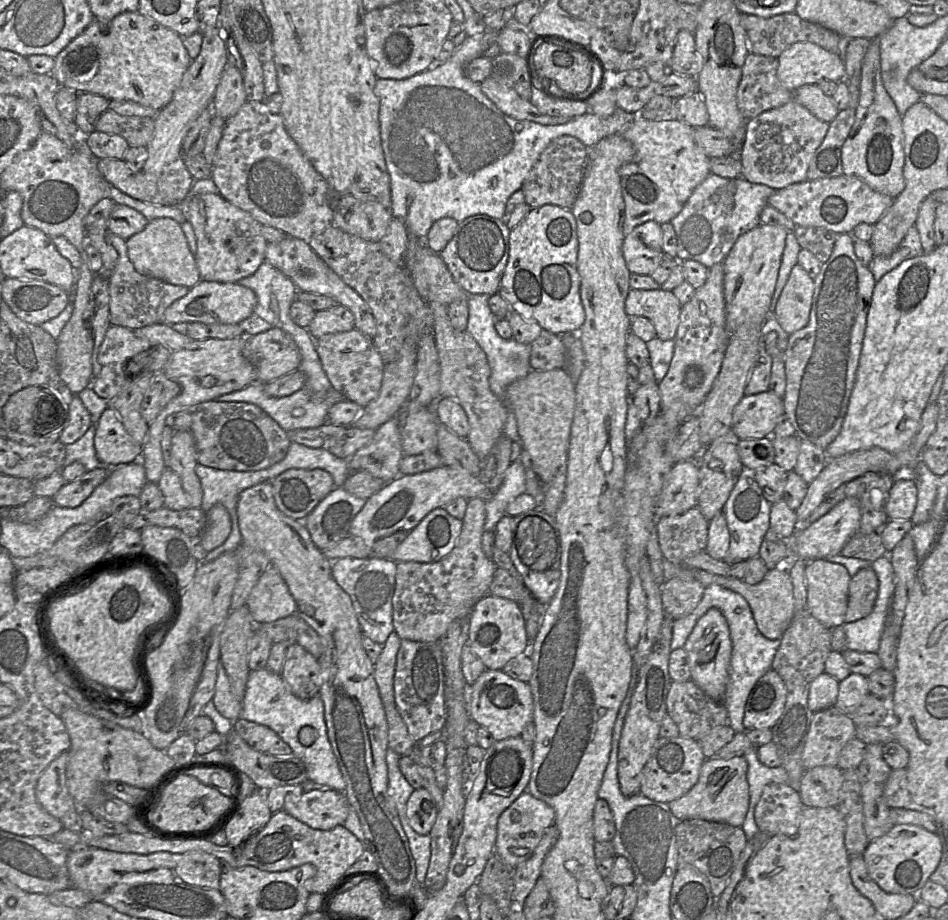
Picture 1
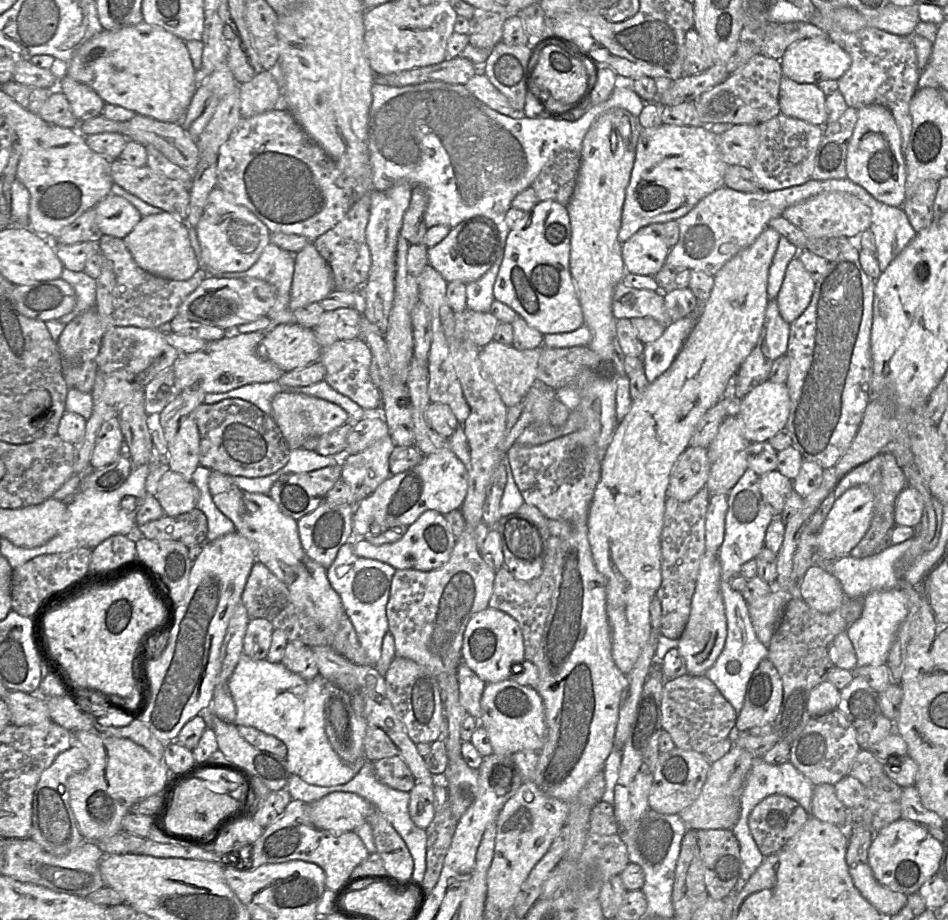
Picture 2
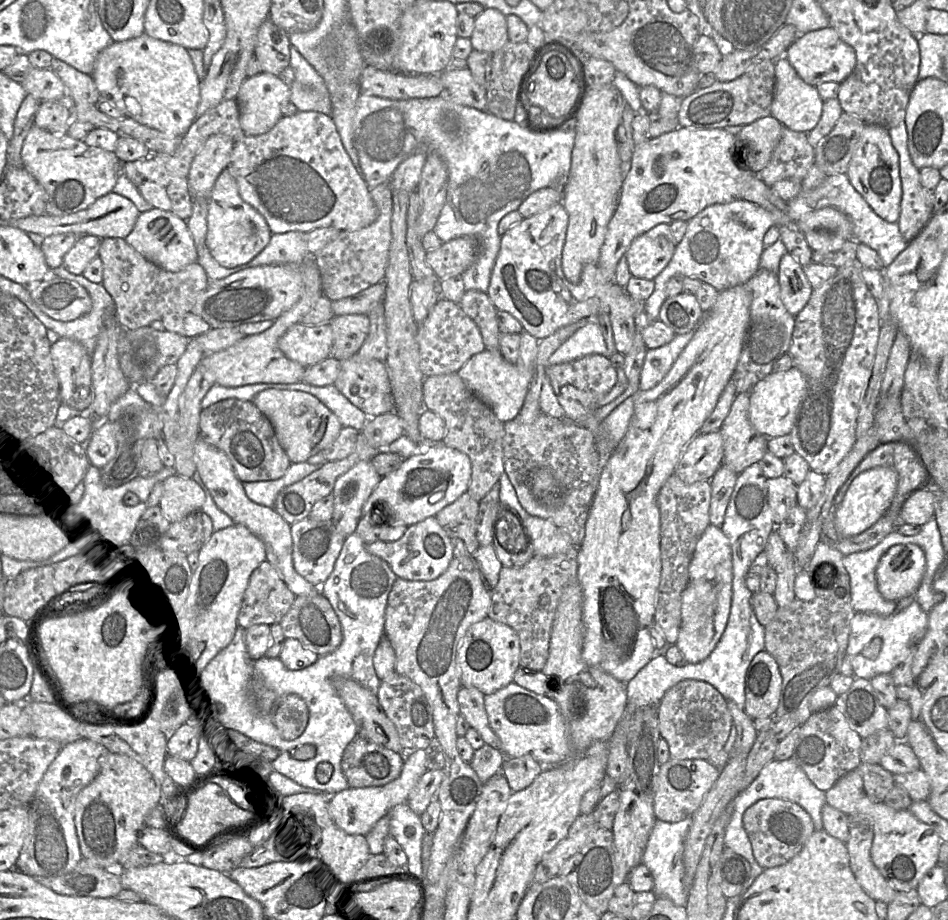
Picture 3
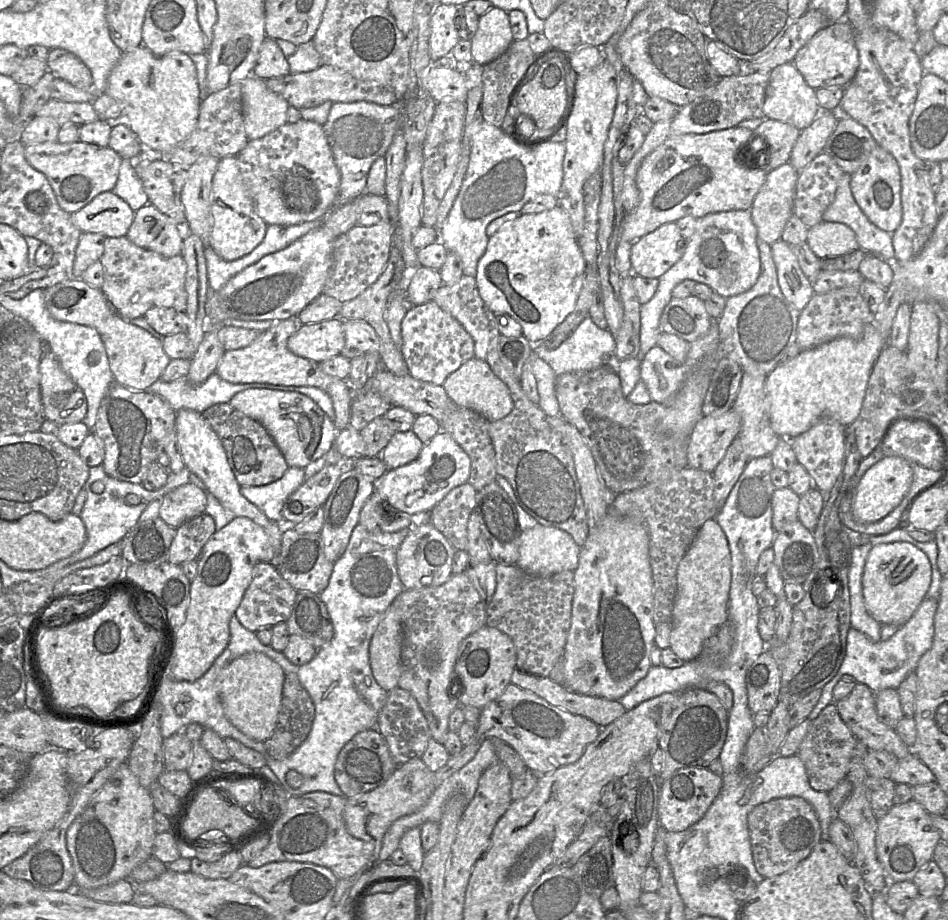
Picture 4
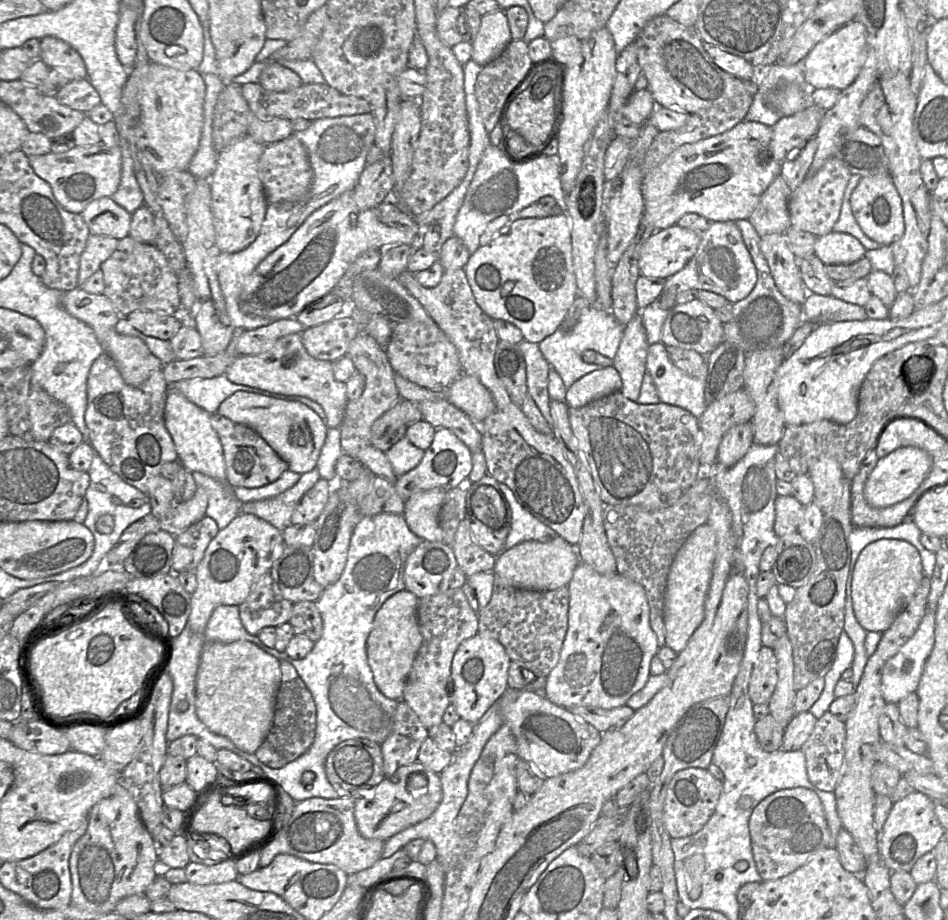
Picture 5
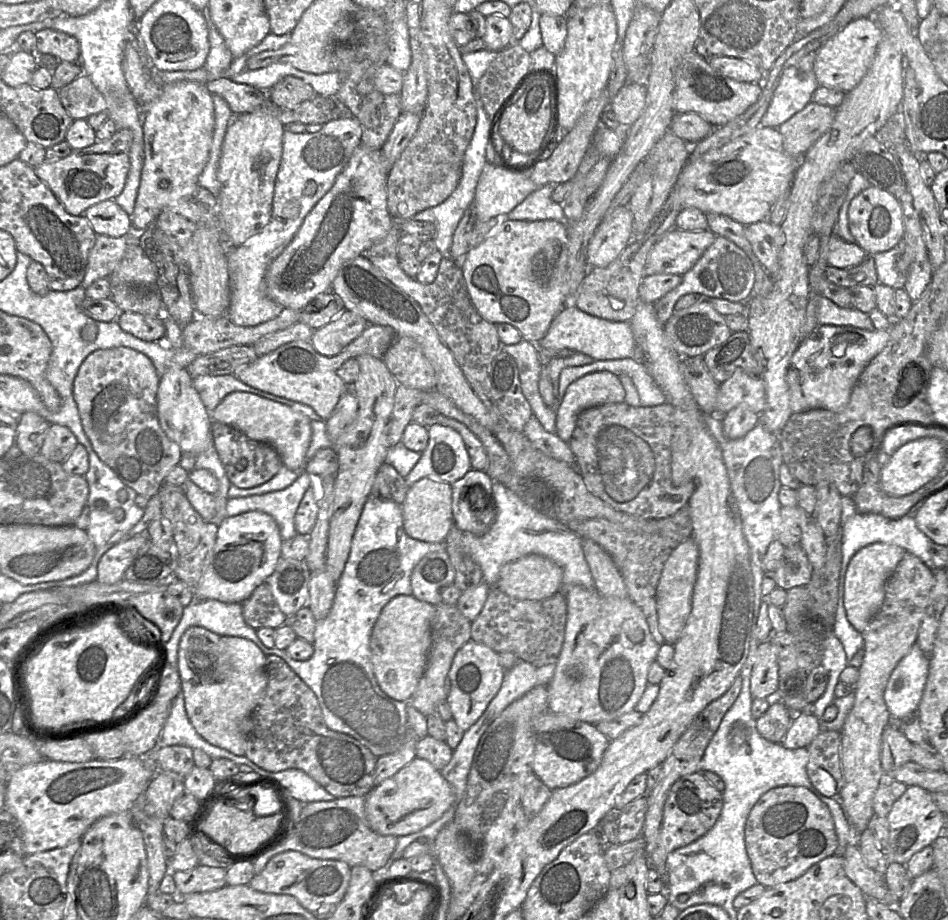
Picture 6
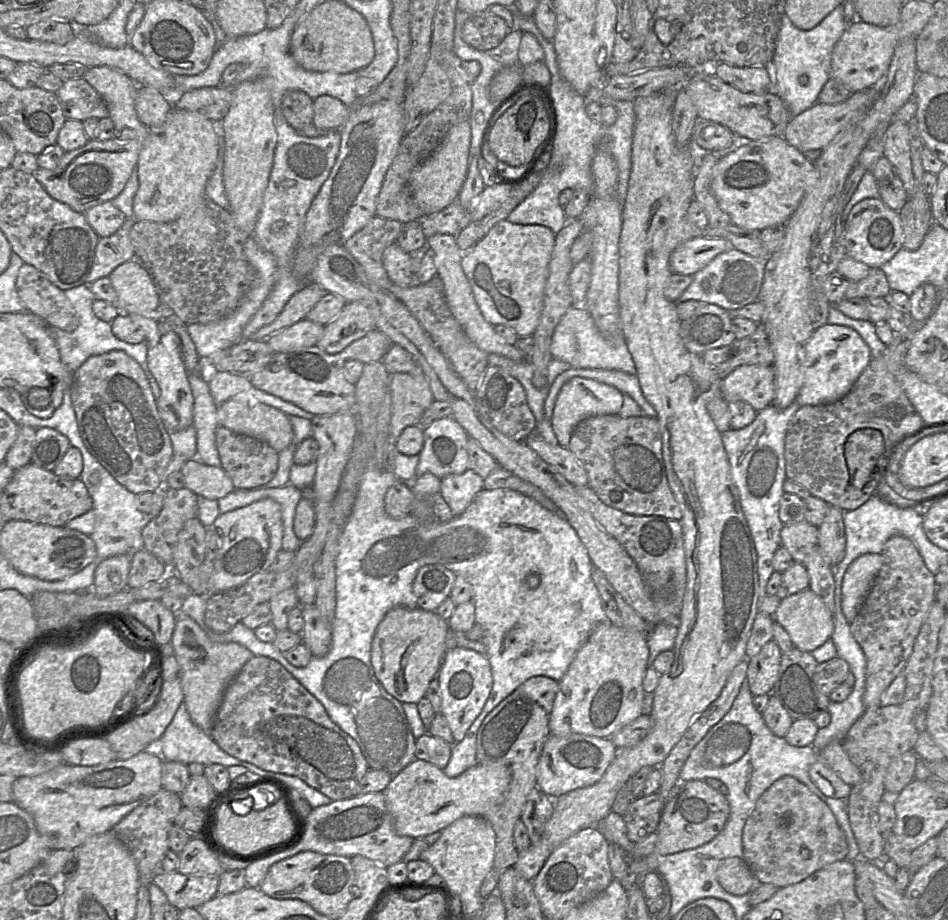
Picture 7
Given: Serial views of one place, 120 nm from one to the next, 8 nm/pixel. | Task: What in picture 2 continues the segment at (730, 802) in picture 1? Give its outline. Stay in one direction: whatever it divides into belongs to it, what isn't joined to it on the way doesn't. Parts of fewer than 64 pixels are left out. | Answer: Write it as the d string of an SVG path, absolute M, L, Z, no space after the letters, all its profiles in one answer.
M734 745L727 754L710 765L698 798L678 813L687 829L732 829L740 817L740 797L753 765L753 756Z

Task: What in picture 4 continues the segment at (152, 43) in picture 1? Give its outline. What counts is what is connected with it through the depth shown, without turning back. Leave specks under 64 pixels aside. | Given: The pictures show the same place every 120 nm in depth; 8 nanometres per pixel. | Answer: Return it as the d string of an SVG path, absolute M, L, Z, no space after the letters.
M144 45L123 53L108 78L105 94L119 102L125 123L154 155L165 155L186 140L198 123L202 102L197 70L185 53L156 56Z

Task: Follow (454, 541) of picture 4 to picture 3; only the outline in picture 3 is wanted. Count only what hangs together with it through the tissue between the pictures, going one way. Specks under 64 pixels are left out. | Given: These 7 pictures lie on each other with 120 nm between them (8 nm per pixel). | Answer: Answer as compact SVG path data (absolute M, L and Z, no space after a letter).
M465 492L435 515L438 523L451 539L460 538L464 542L469 554L480 547L476 537L478 510L479 502Z

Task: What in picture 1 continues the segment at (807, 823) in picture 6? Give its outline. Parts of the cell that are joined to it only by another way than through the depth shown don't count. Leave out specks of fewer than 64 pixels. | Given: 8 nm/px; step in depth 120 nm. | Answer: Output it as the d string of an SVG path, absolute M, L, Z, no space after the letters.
M771 783L764 787L754 817L759 832L769 837L795 836L804 805L799 792L786 784Z

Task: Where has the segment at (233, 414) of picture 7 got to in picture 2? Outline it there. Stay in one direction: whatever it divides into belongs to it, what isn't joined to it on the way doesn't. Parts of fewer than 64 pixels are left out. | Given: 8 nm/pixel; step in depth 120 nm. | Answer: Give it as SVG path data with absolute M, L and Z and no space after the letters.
M278 393L271 406L272 418L290 450L301 448L308 438L320 437L345 425L349 420L348 413L340 406L300 393Z

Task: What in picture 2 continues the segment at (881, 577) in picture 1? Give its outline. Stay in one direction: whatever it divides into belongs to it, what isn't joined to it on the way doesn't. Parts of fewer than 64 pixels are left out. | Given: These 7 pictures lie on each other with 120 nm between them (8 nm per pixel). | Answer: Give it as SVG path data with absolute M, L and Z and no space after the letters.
M896 588L870 591L865 596L860 618L850 624L846 630L856 653L858 667L887 663L896 633L909 613L908 602L907 593L903 589Z

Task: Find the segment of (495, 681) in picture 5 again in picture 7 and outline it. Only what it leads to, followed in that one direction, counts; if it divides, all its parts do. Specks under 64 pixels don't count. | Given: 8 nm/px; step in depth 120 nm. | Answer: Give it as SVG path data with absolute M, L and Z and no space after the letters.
M457 646L445 653L437 679L441 691L441 714L451 729L455 743L460 742L490 695L493 676L489 659L485 654Z

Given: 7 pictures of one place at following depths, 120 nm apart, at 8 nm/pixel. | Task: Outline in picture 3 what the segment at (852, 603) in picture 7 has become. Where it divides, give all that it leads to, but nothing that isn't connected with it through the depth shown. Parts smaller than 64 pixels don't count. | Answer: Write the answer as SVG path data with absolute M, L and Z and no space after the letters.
M894 545L881 557L876 568L877 588L890 601L913 596L921 585L925 569L926 558L920 546Z

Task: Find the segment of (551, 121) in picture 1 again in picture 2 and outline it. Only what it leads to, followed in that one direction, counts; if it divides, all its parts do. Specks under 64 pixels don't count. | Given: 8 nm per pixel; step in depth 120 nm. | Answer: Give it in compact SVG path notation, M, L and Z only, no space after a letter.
M476 72L464 86L491 109L515 119L525 117L524 109L523 111L514 109L508 99L489 81L483 72Z

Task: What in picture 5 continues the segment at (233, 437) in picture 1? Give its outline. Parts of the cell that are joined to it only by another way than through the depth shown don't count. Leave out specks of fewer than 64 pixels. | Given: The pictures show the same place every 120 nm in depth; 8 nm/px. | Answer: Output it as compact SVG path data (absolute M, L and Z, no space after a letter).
M217 412L211 414L210 422L223 447L227 483L231 487L259 488L276 481L287 470L287 464L249 426L235 423Z

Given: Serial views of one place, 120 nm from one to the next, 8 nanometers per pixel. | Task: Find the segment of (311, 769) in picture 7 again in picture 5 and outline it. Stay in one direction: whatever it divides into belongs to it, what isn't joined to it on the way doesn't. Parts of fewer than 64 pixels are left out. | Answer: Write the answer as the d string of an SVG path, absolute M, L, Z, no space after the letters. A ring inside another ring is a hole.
M280 661L281 682L276 695L272 727L255 756L270 768L279 769L304 754L312 745L316 731L316 705L312 694L287 661ZM364 738L343 741L328 754L325 761L325 772L339 797L358 799L385 778L381 744Z

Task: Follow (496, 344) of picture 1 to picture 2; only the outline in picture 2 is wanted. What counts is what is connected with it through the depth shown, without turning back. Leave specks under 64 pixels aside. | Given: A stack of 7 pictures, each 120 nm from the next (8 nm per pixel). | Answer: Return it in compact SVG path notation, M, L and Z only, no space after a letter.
M504 251L499 254L492 267L479 279L466 284L467 308L477 312L490 312L493 302L493 288L499 268L503 261Z

